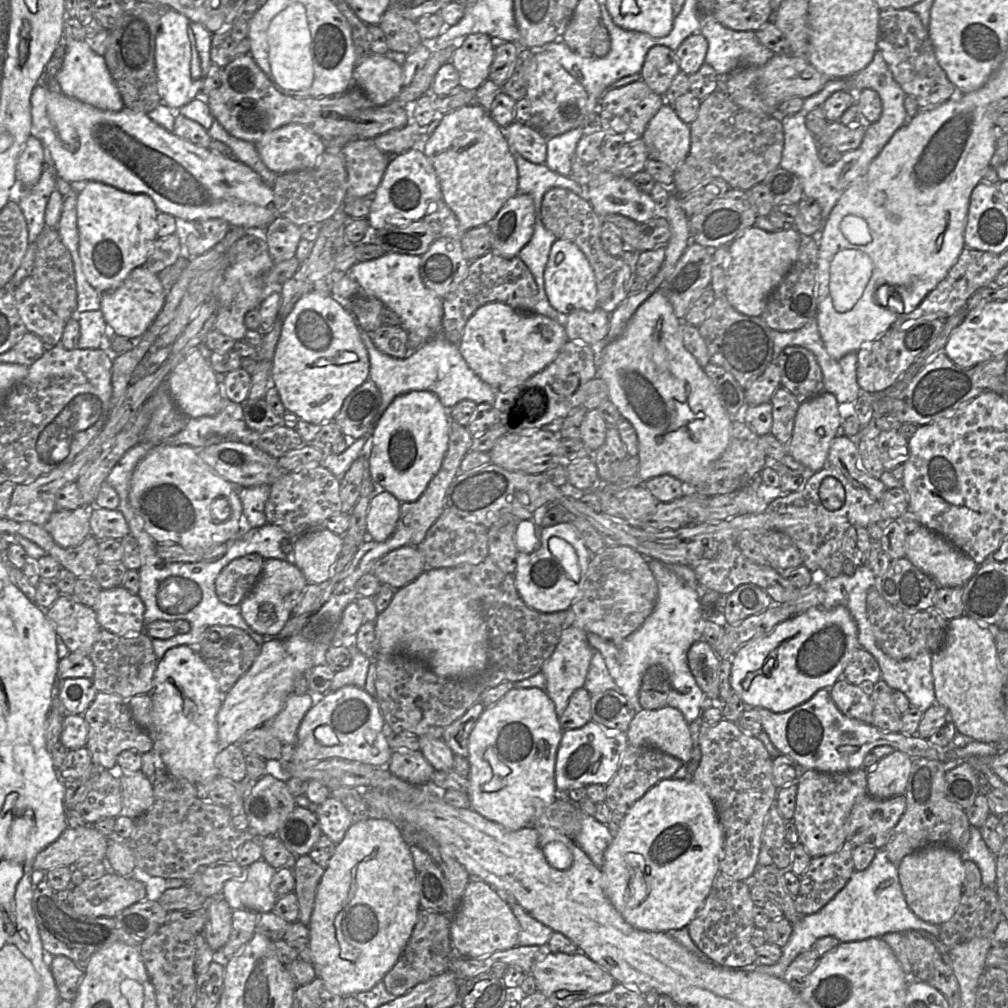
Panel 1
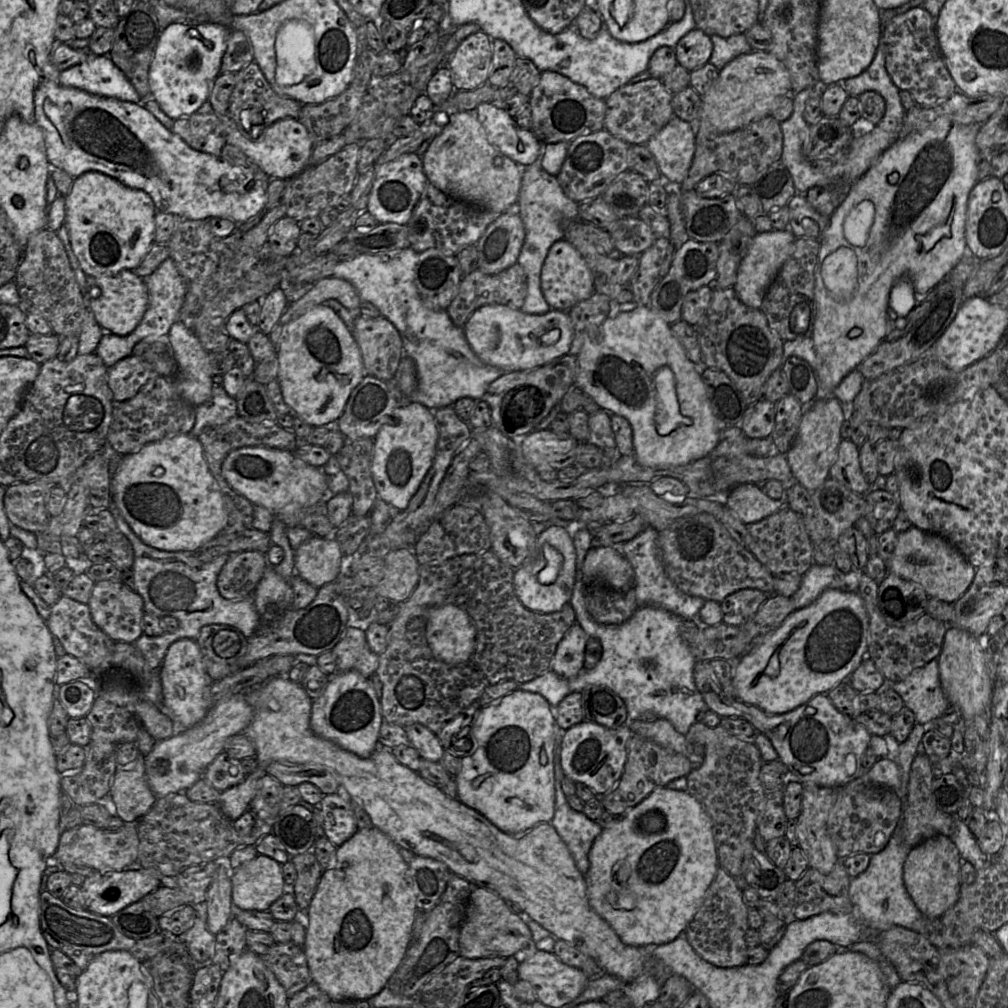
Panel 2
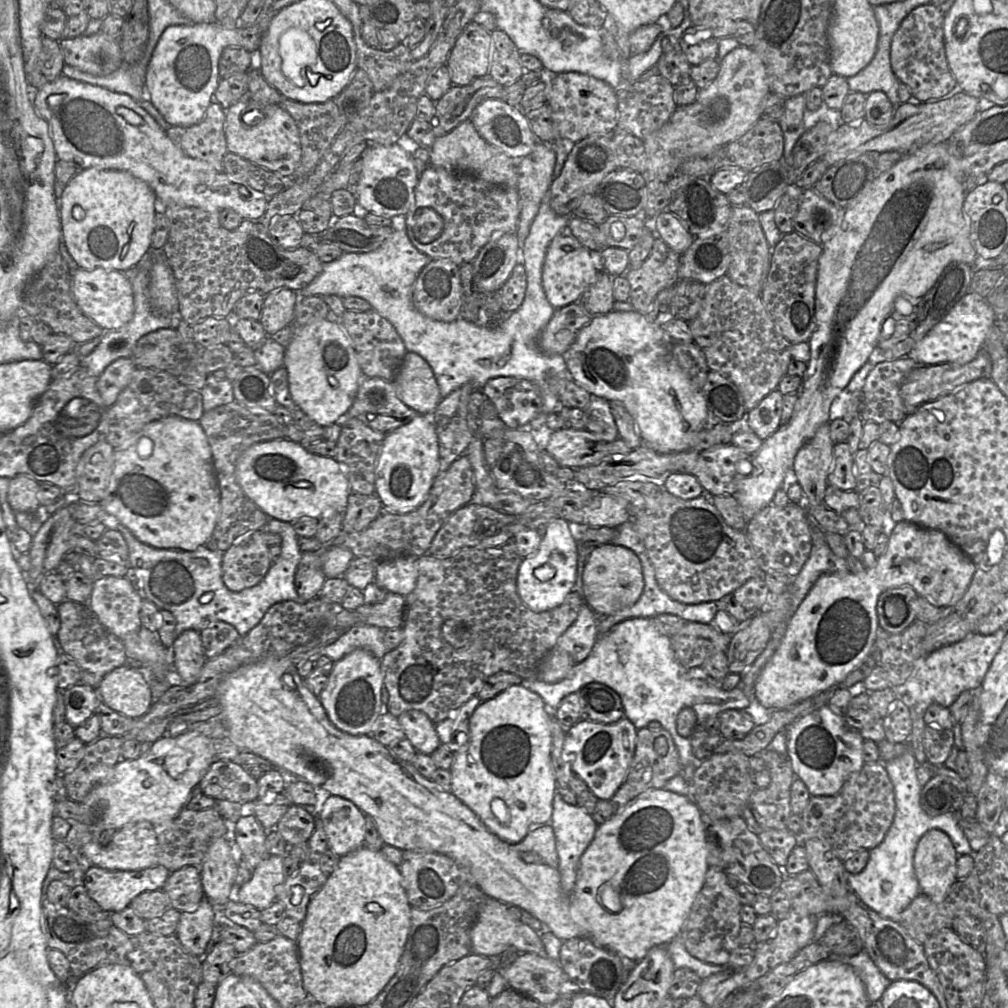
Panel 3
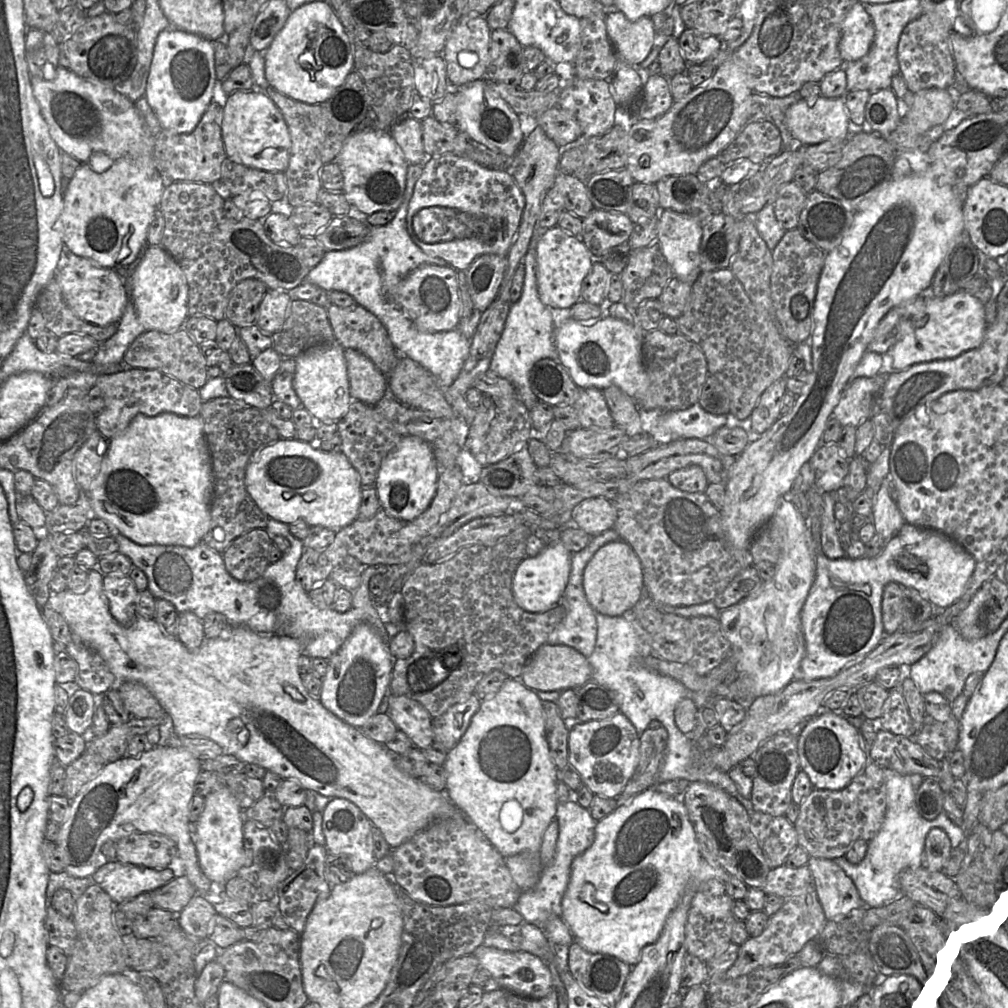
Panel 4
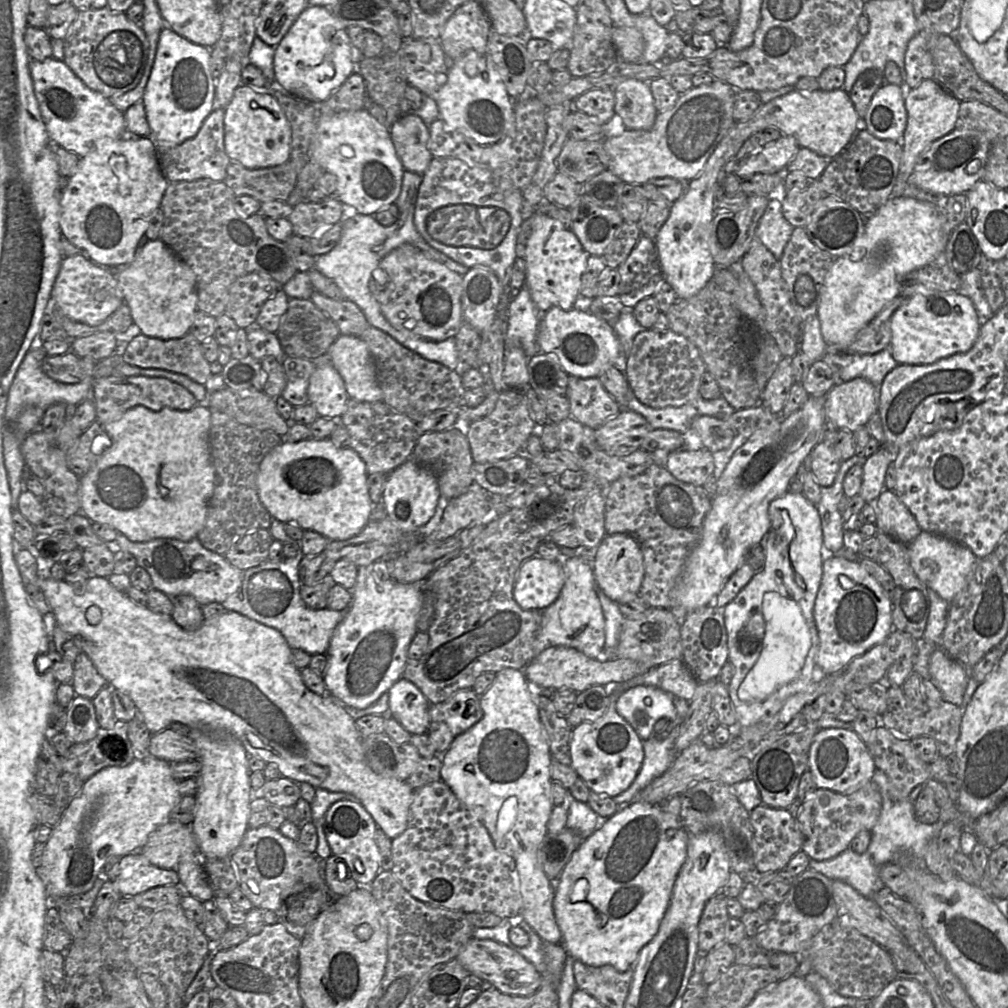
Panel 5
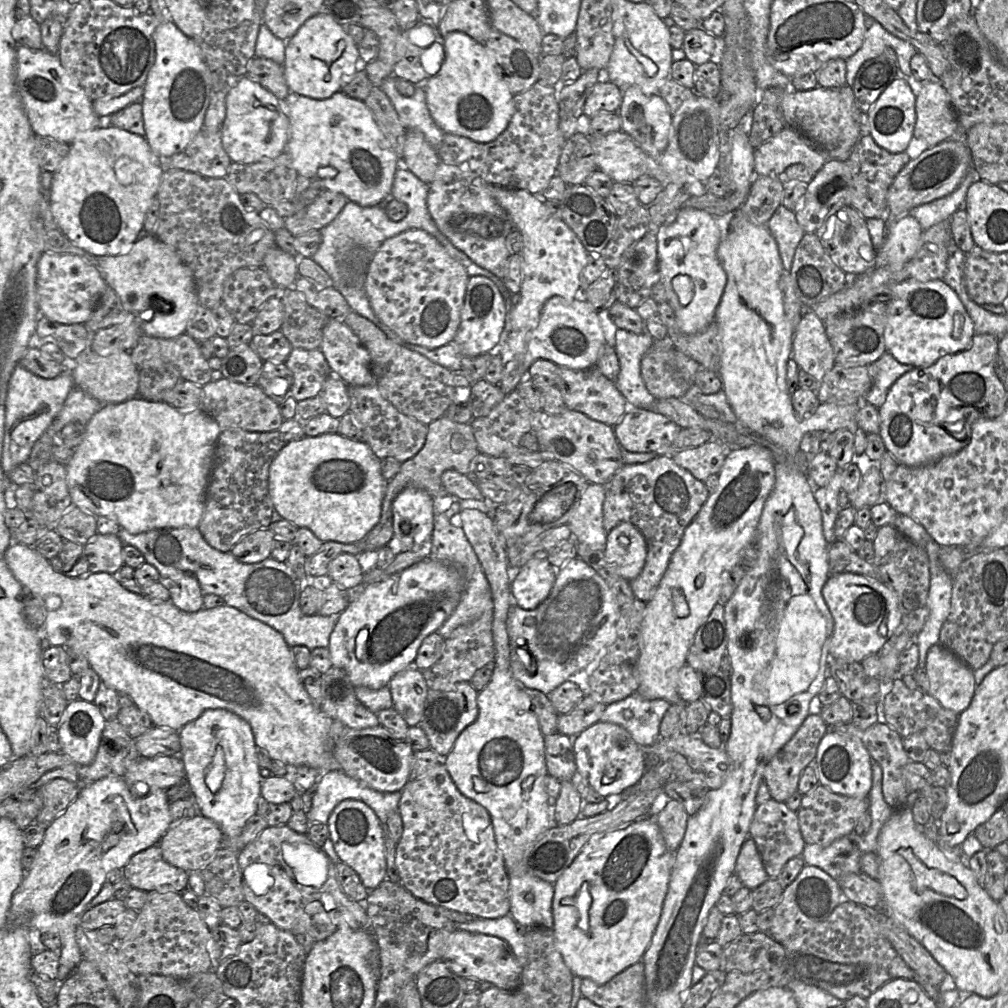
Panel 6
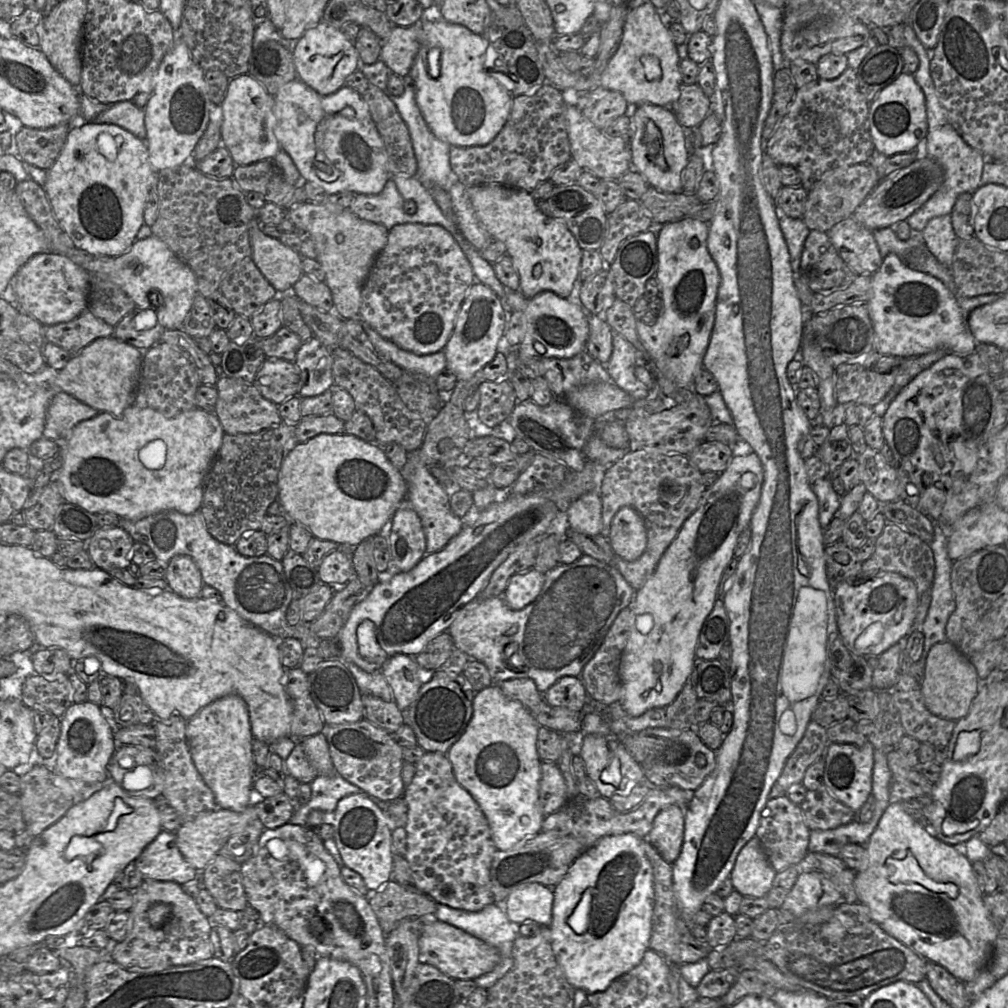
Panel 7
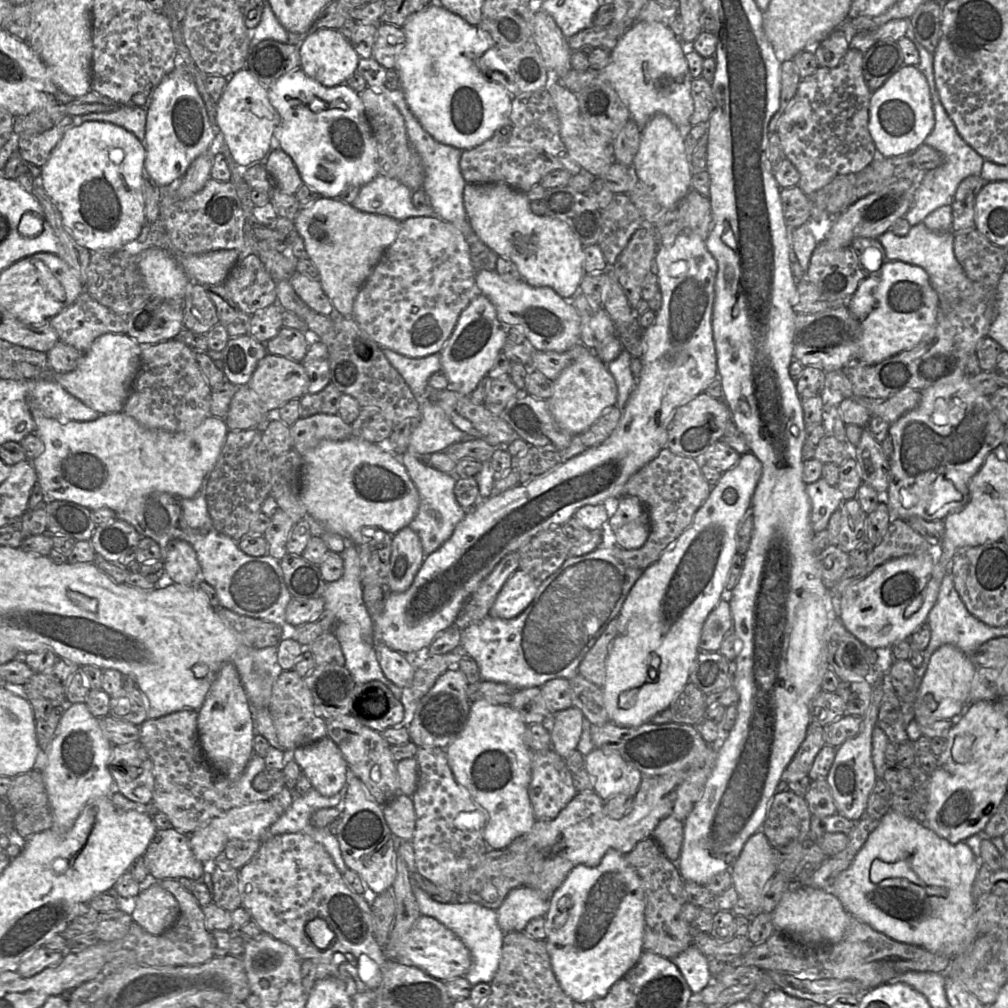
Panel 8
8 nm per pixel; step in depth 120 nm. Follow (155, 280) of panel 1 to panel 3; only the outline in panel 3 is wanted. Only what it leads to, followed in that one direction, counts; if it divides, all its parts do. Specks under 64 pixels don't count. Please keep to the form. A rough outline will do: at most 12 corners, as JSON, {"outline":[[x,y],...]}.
{"outline":[[116,270],[71,271],[72,293],[104,331],[134,316],[131,281]]}

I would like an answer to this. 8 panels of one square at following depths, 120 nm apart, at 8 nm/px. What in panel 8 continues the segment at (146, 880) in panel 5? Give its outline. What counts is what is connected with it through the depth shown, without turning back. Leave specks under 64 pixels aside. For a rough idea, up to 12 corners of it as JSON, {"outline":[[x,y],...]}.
{"outline":[[157,830],[143,858],[155,881],[198,881],[189,835]]}

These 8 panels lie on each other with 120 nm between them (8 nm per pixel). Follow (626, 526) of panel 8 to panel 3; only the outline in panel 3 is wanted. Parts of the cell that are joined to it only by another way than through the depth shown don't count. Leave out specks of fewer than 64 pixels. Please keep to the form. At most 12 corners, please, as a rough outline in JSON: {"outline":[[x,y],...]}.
{"outline":[[628,548],[592,549],[582,595],[600,618],[633,605],[644,588]]}

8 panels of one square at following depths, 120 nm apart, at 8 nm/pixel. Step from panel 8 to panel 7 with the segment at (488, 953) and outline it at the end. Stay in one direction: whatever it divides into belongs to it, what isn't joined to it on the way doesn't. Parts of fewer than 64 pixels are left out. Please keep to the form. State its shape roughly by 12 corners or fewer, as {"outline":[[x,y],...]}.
{"outline":[[438,904],[438,920],[499,950],[500,962],[474,979],[489,989],[513,966],[517,925],[503,905],[469,912]]}

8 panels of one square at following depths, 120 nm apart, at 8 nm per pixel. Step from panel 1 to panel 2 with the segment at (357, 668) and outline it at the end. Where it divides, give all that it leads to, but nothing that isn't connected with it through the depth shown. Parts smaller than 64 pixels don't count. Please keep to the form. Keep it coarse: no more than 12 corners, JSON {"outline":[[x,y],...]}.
{"outline":[[347,627],[331,651],[337,672],[376,673],[363,629]]}

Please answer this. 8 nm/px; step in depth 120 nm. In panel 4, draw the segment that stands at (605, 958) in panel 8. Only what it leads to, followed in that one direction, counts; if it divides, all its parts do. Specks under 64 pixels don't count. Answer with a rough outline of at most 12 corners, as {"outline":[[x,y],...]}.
{"outline":[[649,788],[596,823],[561,917],[632,968],[702,860]]}

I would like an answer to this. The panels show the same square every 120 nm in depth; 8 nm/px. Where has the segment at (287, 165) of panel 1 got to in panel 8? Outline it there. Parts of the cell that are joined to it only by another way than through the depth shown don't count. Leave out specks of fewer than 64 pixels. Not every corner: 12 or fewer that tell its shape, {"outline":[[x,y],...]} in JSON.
{"outline":[[247,69],[232,74],[216,123],[238,165],[264,162],[278,115]]}

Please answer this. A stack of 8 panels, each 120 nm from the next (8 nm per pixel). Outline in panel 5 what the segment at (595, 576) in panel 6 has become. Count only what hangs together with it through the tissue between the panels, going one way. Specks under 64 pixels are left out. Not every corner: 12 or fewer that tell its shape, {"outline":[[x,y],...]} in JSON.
{"outline":[[564,552],[565,582],[541,611],[549,647],[603,657],[605,618],[590,556]]}

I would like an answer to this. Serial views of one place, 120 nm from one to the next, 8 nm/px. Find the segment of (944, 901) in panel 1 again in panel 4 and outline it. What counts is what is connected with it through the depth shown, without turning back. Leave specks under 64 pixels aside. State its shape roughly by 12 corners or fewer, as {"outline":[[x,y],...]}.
{"outline":[[941,828],[925,840],[923,867],[941,872],[953,847]]}

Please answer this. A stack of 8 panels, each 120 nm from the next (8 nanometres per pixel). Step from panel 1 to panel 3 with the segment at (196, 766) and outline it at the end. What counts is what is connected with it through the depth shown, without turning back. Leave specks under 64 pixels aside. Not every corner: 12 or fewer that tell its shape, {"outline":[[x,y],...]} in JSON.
{"outline":[[183,631],[173,643],[180,686],[194,684],[205,664],[200,632]]}

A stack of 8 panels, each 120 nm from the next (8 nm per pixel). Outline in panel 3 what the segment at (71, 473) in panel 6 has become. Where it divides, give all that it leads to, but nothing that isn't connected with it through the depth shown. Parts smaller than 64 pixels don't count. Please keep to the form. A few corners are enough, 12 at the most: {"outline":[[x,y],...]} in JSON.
{"outline":[[199,422],[115,450],[99,505],[153,548],[195,551],[220,515]]}

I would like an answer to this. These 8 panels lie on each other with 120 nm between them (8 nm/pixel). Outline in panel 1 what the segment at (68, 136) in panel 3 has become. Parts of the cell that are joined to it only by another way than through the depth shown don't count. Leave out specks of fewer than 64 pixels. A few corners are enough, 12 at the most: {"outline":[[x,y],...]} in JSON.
{"outline":[[36,85],[56,177],[266,228],[273,188],[142,112]]}

